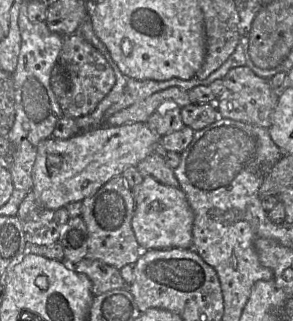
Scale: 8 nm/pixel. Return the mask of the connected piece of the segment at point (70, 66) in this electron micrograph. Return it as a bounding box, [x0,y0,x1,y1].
[58,32,116,118]

